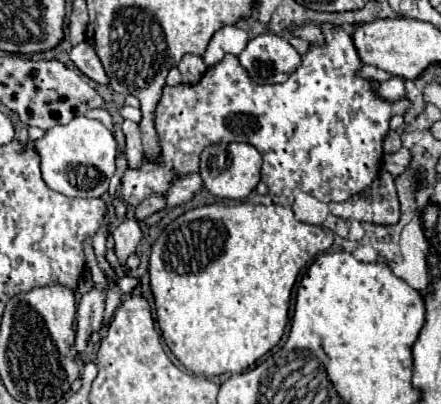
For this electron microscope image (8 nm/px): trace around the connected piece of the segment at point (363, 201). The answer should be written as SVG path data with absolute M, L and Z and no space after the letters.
M380 172L380 176L360 194L346 202L330 202L330 212L344 220L360 220L370 224L392 226L400 220L400 204L394 176Z

